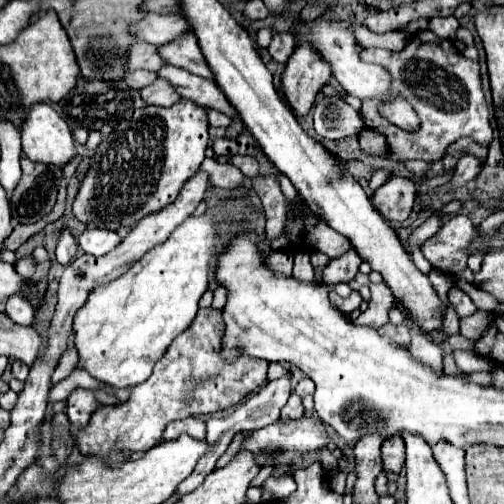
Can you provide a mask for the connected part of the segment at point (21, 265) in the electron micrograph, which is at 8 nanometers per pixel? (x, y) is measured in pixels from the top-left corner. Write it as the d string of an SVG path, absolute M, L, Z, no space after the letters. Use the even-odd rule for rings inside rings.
M30 255L27 258L19 260L15 264L15 270L25 280L30 280L35 273L36 261L35 258Z

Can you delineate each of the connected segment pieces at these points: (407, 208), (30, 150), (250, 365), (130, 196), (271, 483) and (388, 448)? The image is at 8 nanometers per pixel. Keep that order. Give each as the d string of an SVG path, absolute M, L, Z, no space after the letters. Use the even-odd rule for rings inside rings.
M391 177L373 195L375 209L387 221L405 221L413 209L417 187L407 177Z
M37 103L29 109L21 137L23 153L31 161L63 167L77 157L77 141L69 125L47 103Z
M199 309L193 325L171 343L167 353L155 363L151 377L131 387L125 403L103 405L91 415L87 427L71 427L79 451L97 457L127 457L125 453L133 451L145 453L161 443L167 423L189 415L211 415L231 409L239 405L245 395L263 387L267 383L269 363L247 355L239 355L233 363L227 363L221 345L223 335L223 309Z
M179 99L171 107L143 107L135 111L135 119L119 121L113 133L97 147L93 155L93 163L87 171L87 177L79 189L79 195L73 203L73 213L77 219L85 223L95 223L103 229L133 229L141 217L155 213L157 209L169 205L173 197L177 197L181 185L193 177L205 159L205 149L209 141L209 121L207 107L197 105L191 99Z
M287 475L287 477L269 477L261 485L261 491L271 491L275 495L275 499L289 497L289 493L293 493L293 489L295 489L295 481L293 481L291 475Z
M393 435L383 441L381 459L383 459L383 467L387 471L395 471L395 473L401 471L401 467L405 463L405 445L399 435Z

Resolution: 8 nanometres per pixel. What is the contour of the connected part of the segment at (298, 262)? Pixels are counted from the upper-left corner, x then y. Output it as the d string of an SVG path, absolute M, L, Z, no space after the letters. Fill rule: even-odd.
M295 253L295 265L293 265L293 277L303 283L315 283L313 267L309 263L309 253Z

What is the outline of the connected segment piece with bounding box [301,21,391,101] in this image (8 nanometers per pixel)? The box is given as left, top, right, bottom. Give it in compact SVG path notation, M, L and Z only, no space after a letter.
M321 21L321 23L309 25L309 27L303 25L301 31L303 31L303 41L313 43L315 49L321 51L321 55L331 63L333 75L347 95L357 97L361 101L363 99L387 101L389 91L391 91L391 75L381 65L361 61L361 57L357 53L355 37L351 33L351 23L347 23L347 21Z

